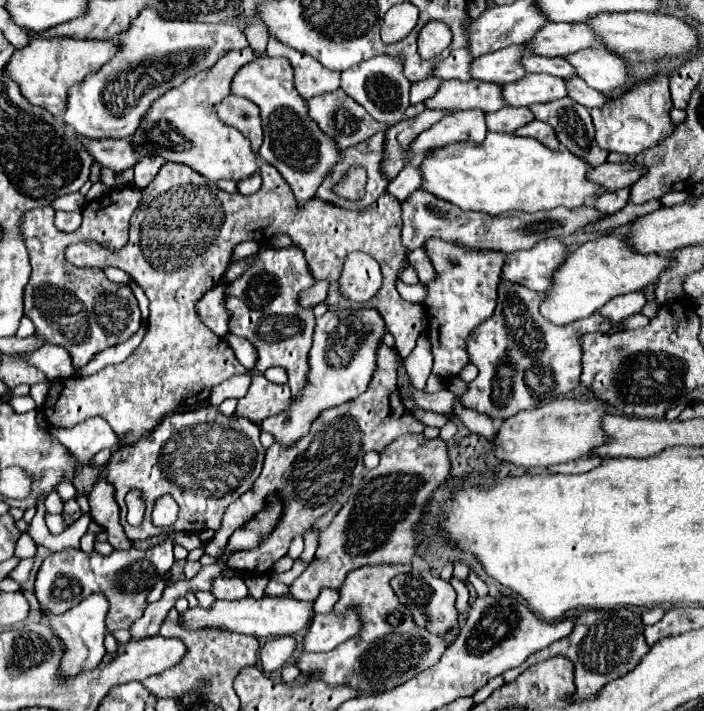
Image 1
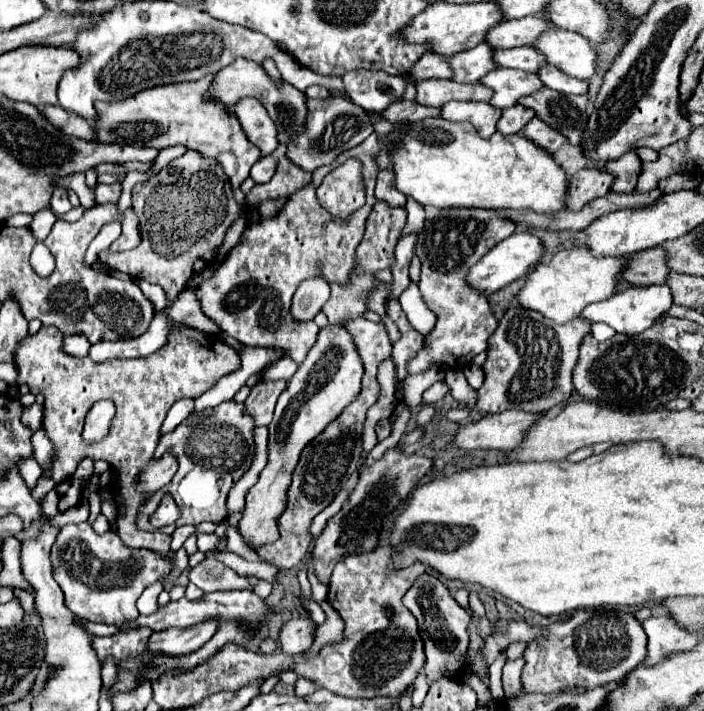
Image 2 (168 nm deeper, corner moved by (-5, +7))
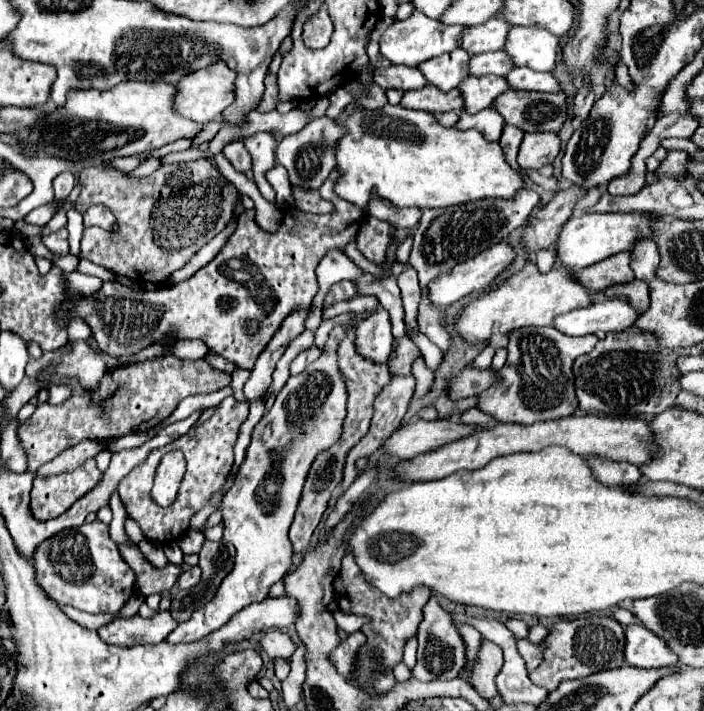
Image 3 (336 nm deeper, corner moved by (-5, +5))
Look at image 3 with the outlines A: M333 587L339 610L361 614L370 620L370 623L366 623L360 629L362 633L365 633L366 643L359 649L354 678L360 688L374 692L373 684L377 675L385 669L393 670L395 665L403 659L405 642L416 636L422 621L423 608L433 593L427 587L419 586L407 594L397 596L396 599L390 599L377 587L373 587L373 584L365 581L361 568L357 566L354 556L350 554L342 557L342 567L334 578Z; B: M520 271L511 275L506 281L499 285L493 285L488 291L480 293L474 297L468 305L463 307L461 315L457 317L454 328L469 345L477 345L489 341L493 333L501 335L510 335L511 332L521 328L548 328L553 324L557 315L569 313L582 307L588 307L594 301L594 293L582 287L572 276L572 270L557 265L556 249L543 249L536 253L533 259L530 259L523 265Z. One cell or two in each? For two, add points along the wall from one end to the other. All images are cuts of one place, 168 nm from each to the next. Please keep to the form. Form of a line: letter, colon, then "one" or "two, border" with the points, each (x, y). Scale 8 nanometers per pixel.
A: one
B: two, border (533, 259), (536, 268), (540, 272), (547, 272), (556, 265)

